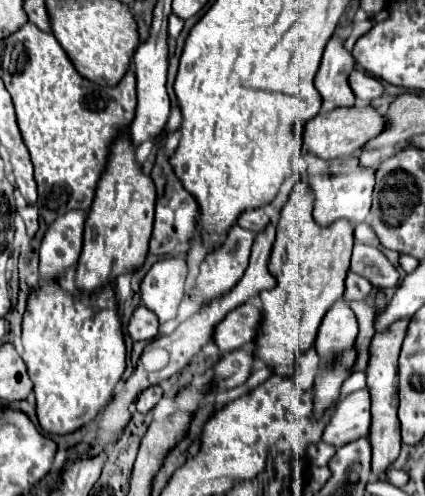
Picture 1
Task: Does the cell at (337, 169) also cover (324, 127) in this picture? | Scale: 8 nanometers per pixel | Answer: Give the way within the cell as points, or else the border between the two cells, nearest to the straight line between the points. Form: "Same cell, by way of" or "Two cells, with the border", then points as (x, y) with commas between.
Two cells, with the border (306, 155), (312, 155), (313, 157), (321, 158), (322, 160), (327, 161), (351, 157)

